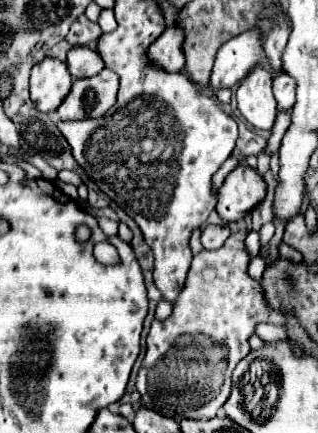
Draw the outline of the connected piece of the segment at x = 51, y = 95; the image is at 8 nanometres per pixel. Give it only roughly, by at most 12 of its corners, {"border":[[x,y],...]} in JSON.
{"border":[[59,59],[31,69],[29,93],[41,113],[53,113],[73,77]]}

